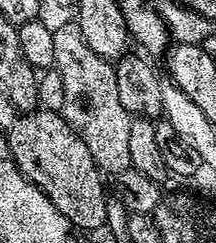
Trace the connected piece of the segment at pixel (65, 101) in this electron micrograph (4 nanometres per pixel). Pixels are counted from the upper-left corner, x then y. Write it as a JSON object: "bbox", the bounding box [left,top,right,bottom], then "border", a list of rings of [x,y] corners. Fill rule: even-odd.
{"bbox":[54,22,132,178],"border":[[[76,22],[57,25],[54,28],[54,41],[54,68],[62,83],[62,116],[84,140],[84,146],[88,146],[99,171],[107,177],[117,178],[130,168],[128,130],[132,117],[124,110],[124,106],[120,106],[114,64],[92,51],[92,46],[84,42],[84,34],[80,34],[80,26]]]}

